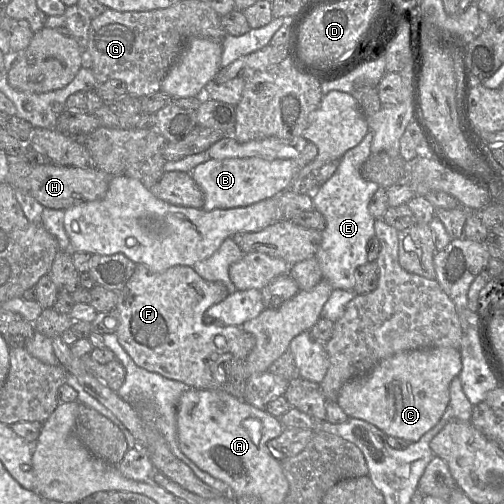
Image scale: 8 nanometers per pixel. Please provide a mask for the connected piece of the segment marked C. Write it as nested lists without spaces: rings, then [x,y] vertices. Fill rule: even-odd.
[[[433,347],[394,354],[367,373],[346,382],[340,389],[337,403],[349,418],[373,424],[387,436],[414,443],[441,419],[449,403],[452,379],[462,369],[460,350]]]

